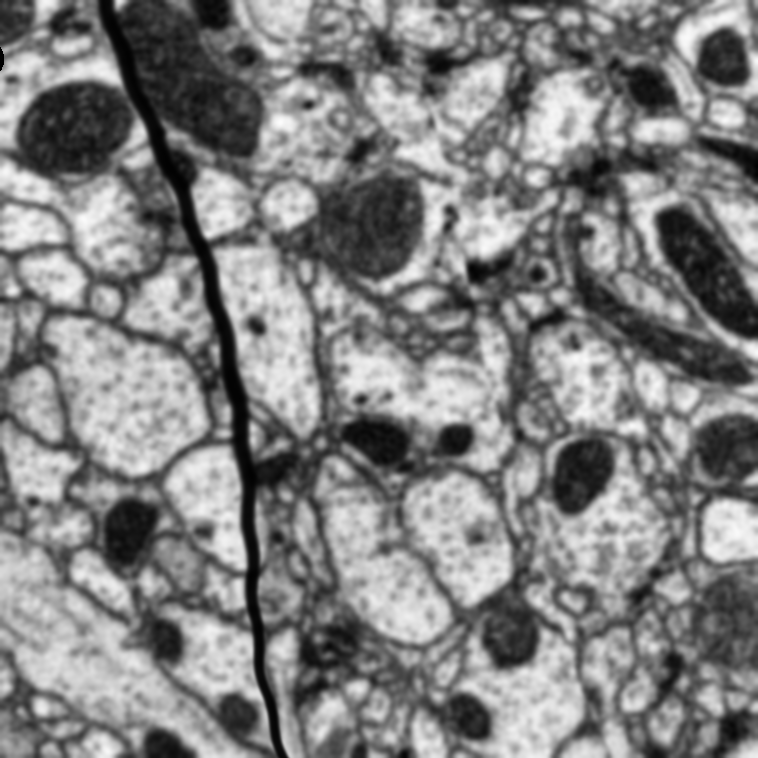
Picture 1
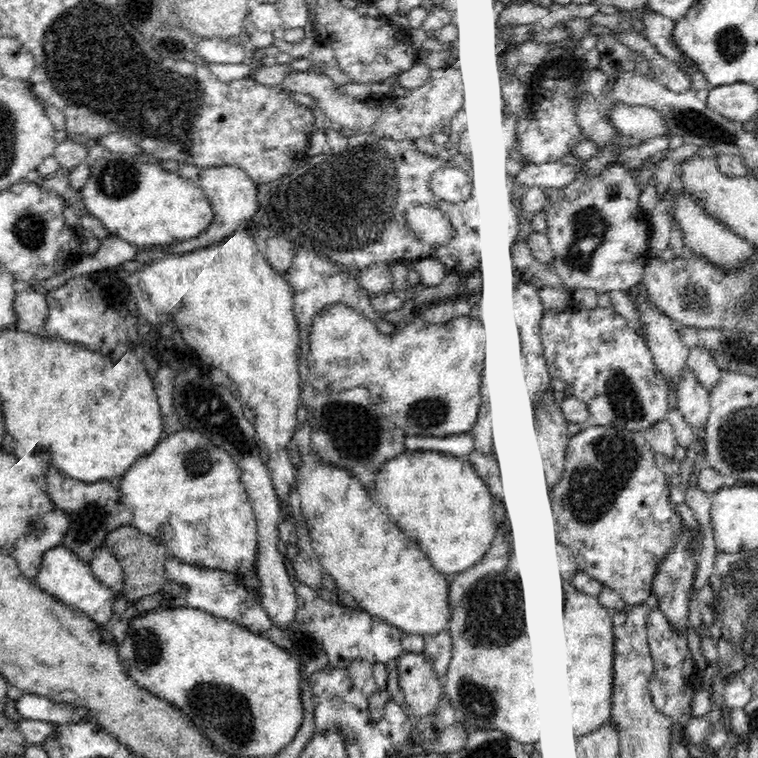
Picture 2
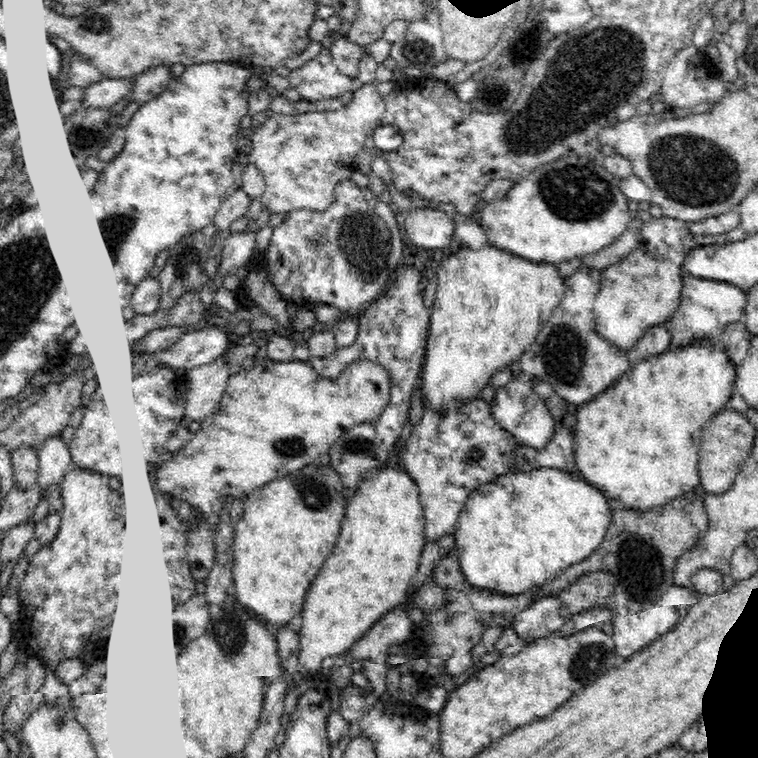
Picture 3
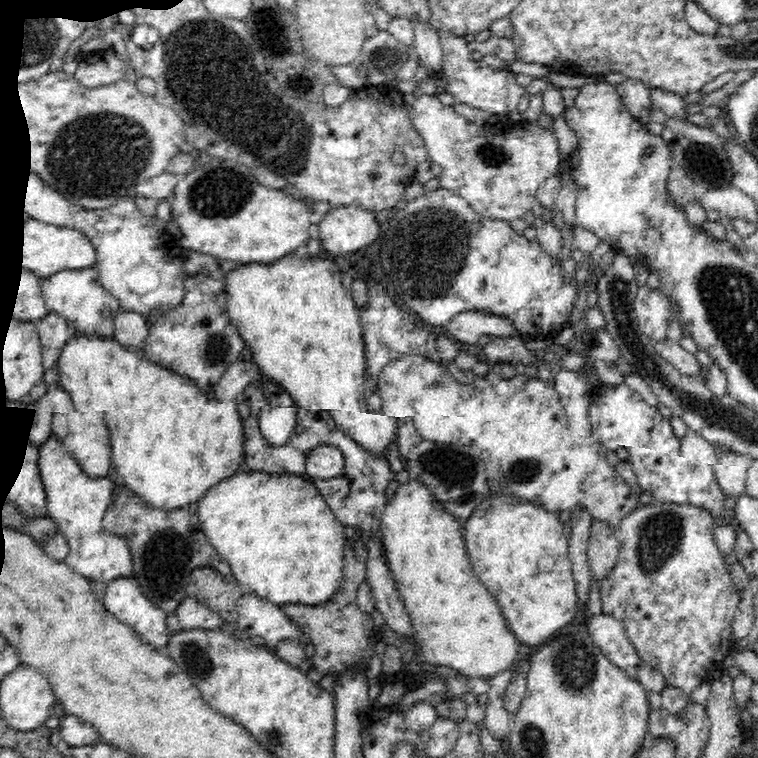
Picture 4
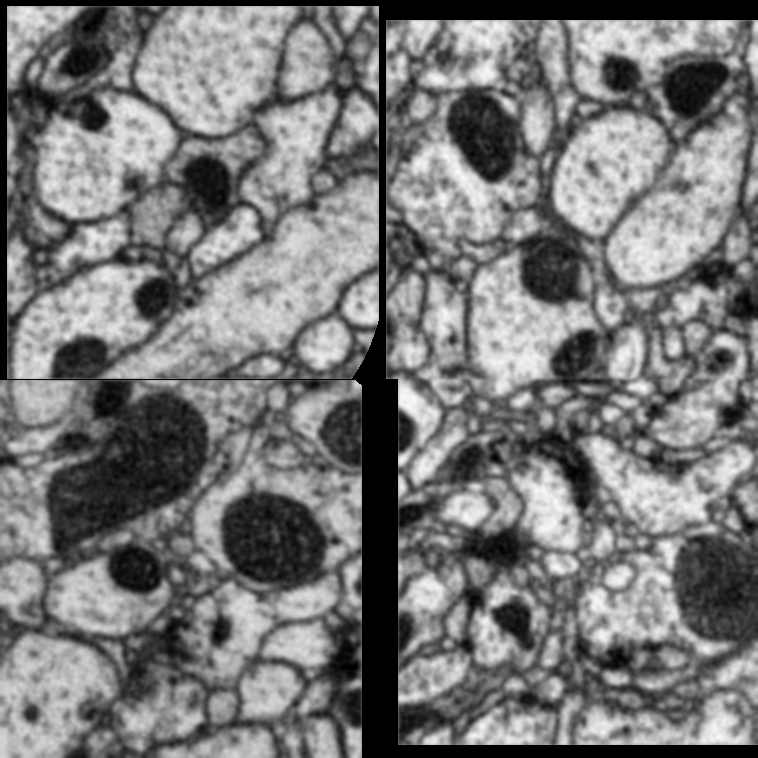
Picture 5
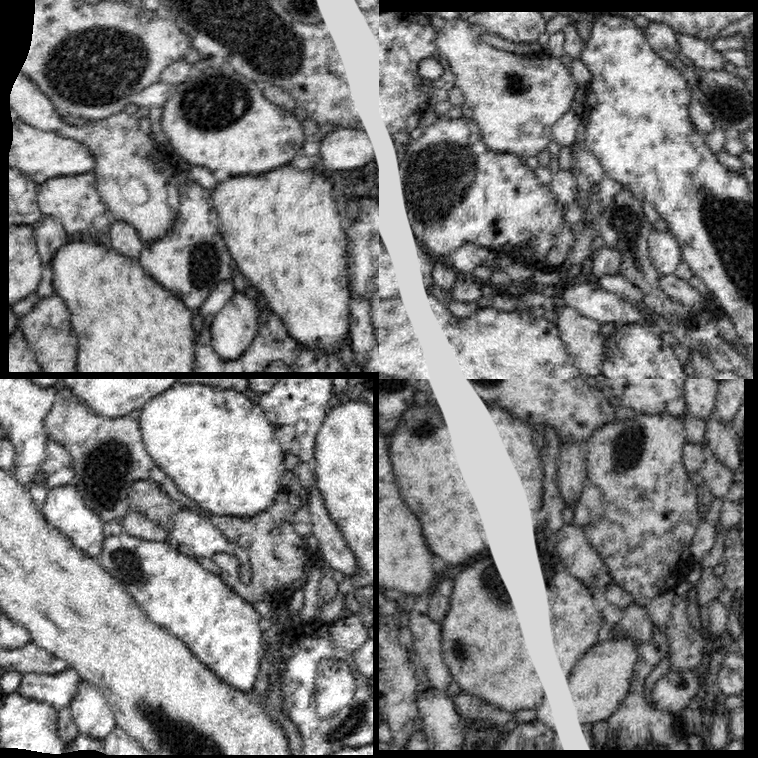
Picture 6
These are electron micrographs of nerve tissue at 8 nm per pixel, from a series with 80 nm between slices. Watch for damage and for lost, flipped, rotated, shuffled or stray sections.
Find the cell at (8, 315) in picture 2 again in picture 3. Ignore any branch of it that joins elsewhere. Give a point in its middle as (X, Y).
(705, 307)

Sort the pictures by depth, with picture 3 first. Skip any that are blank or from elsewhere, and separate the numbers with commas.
3, 6, 4, 1, 5, 2

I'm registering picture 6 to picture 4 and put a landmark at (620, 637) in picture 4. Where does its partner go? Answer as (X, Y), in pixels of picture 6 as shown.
(584, 548)

